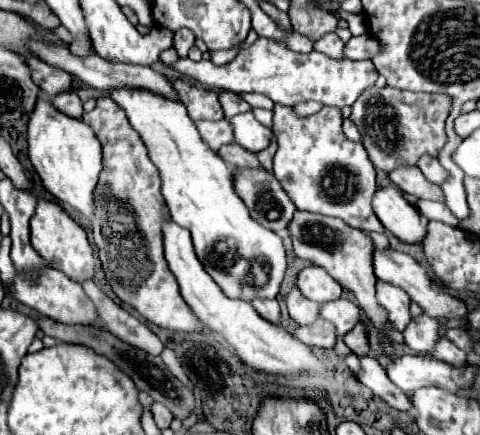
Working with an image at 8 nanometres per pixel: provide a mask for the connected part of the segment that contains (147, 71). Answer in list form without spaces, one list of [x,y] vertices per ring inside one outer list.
[[[30,39],[28,41],[28,51],[32,55],[36,55],[38,59],[42,59],[44,63],[52,65],[52,67],[58,67],[58,69],[64,69],[68,73],[72,73],[74,77],[78,77],[82,83],[98,89],[98,91],[108,91],[110,87],[144,87],[144,89],[150,89],[150,91],[158,91],[160,95],[164,97],[170,97],[170,99],[176,99],[176,93],[172,91],[170,83],[166,77],[162,77],[160,73],[152,71],[150,67],[140,67],[140,65],[128,65],[128,63],[112,63],[112,61],[106,61],[102,59],[100,55],[88,55],[88,57],[76,57],[70,53],[68,47],[56,47],[56,45],[48,45],[48,43],[40,43],[40,41],[34,41]]]

